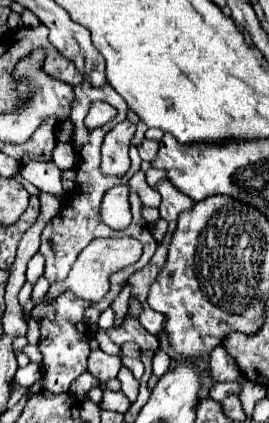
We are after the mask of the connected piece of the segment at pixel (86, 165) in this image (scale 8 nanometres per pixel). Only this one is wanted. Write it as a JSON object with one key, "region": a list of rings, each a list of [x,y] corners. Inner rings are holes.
{"region":[[[81,82],[81,84],[75,86],[75,94],[77,94],[77,96],[75,96],[75,102],[73,102],[71,118],[69,118],[69,120],[73,122],[71,146],[73,146],[73,150],[77,152],[77,164],[75,164],[77,180],[75,180],[73,192],[65,196],[65,206],[61,206],[59,212],[51,218],[51,222],[43,228],[43,232],[41,232],[39,254],[43,254],[43,258],[45,258],[45,278],[47,278],[51,284],[55,284],[55,282],[63,282],[63,280],[67,278],[67,274],[69,274],[73,262],[77,260],[79,252],[81,252],[93,238],[109,238],[109,236],[133,236],[133,238],[137,238],[137,240],[143,244],[143,256],[139,258],[139,262],[135,262],[135,264],[130,265],[111,276],[109,294],[103,298],[101,304],[95,304],[99,310],[105,310],[105,308],[119,296],[119,292],[121,292],[123,284],[127,282],[127,278],[129,278],[133,272],[141,270],[141,268],[151,260],[151,256],[155,254],[155,248],[157,248],[157,240],[153,238],[149,224],[147,224],[145,218],[141,216],[143,204],[141,204],[141,198],[139,198],[139,194],[137,194],[135,190],[129,192],[129,202],[131,202],[131,206],[133,206],[133,220],[131,220],[131,226],[129,226],[127,230],[121,230],[121,232],[111,230],[109,226],[105,226],[105,224],[101,222],[101,216],[99,216],[99,204],[101,204],[103,194],[105,194],[109,188],[117,186],[117,184],[129,184],[129,178],[131,178],[137,170],[141,170],[141,158],[139,158],[137,150],[131,148],[131,152],[129,152],[129,156],[131,156],[131,168],[129,168],[129,172],[127,172],[125,176],[121,176],[121,178],[117,178],[117,176],[103,176],[103,174],[99,172],[101,140],[103,140],[103,136],[105,136],[115,124],[119,124],[119,122],[123,122],[123,120],[127,118],[129,106],[125,106],[125,100],[123,100],[111,86],[95,88],[95,86],[91,86],[89,82]],[[95,100],[109,102],[111,106],[115,106],[115,108],[119,110],[119,114],[117,114],[117,118],[113,118],[113,120],[107,122],[105,126],[95,128],[95,130],[87,130],[85,124],[83,124],[83,120],[85,120],[85,114],[87,114],[87,110],[89,110],[91,102],[95,102]]]}

